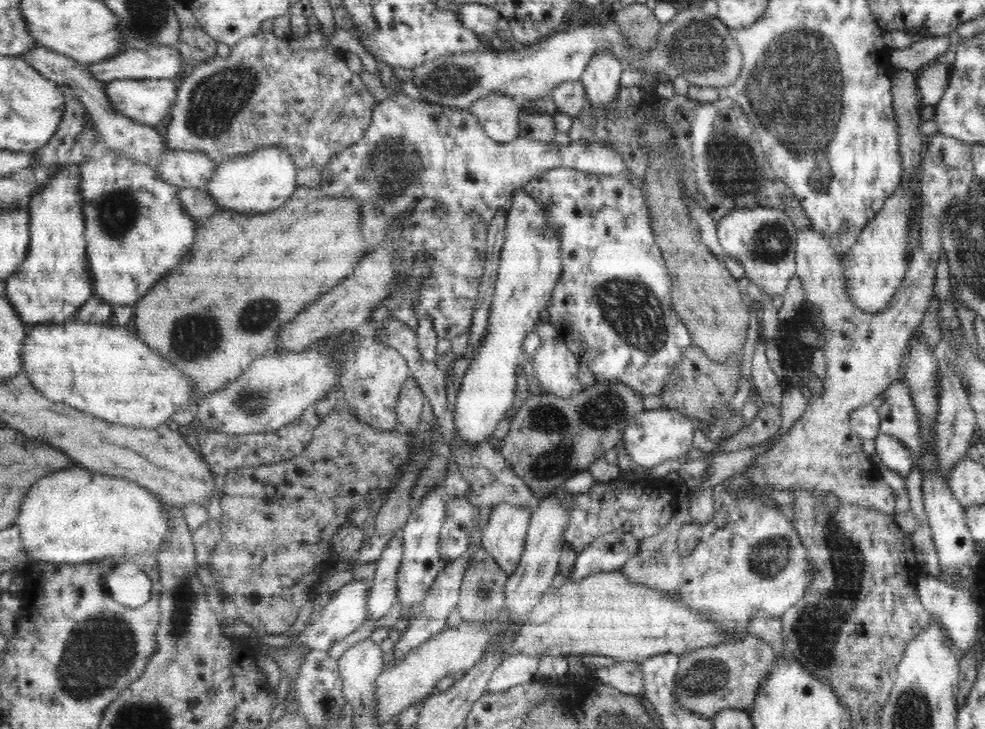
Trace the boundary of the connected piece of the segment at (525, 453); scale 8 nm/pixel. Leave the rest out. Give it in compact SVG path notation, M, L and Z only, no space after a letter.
M595 382L586 389L572 392L568 397L558 397L554 394L531 395L524 406L517 411L510 422L508 434L499 442L499 451L524 484L541 500L556 490L562 489L565 480L572 474L588 471L592 462L603 459L608 450L615 449L621 442L624 428L641 412L644 412L641 392L634 392L629 386L621 382L603 384Z

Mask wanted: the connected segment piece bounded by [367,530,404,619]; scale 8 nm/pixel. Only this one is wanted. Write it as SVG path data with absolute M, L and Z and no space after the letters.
M402 530L390 536L390 543L377 561L377 570L367 598L367 609L375 619L398 605L397 573L404 556Z

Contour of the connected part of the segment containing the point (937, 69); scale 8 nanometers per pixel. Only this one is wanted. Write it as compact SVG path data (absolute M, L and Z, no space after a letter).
M936 63L926 66L917 75L917 86L921 107L936 107L950 83L953 68L947 64Z

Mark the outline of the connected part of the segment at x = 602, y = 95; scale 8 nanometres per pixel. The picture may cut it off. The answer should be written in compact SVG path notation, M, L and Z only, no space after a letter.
M600 49L588 62L580 81L583 83L587 101L597 108L610 108L615 104L621 88L621 75L625 69L621 60Z

